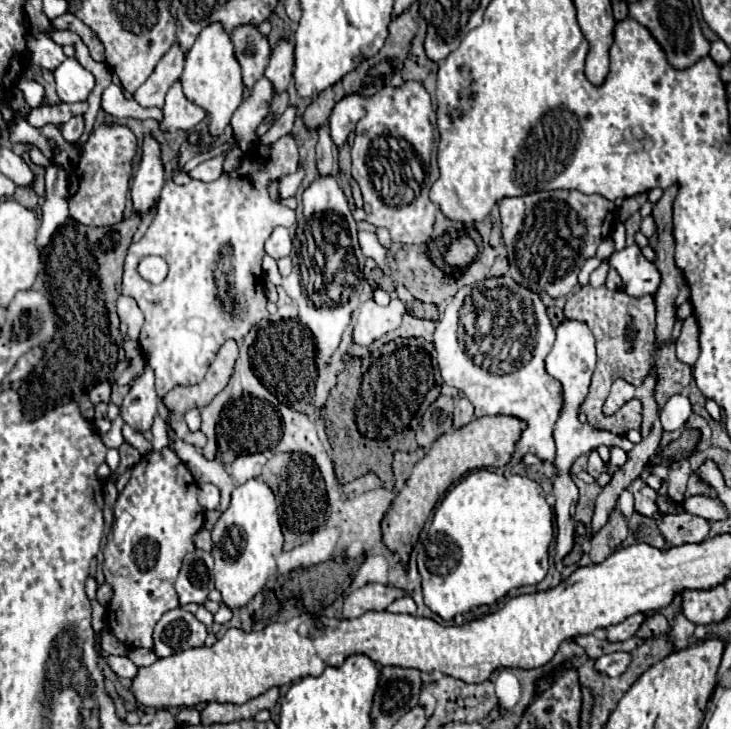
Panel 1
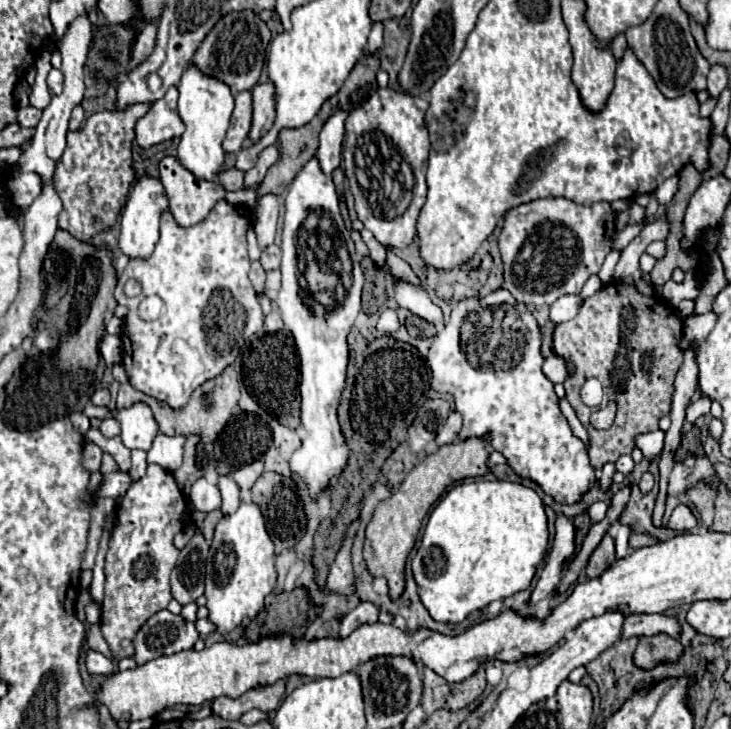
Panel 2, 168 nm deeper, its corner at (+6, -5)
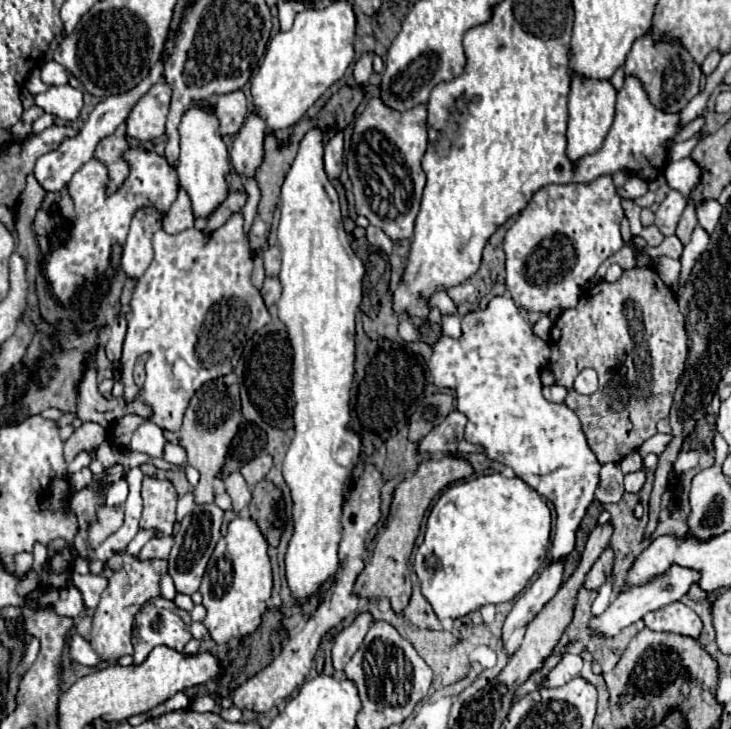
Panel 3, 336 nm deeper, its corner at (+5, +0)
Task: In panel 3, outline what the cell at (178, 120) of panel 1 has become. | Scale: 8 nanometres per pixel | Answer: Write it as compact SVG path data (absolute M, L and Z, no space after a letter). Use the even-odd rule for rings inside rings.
M158 81L154 87L150 87L150 91L132 107L126 119L126 133L142 143L164 135L170 95L172 89L164 81Z

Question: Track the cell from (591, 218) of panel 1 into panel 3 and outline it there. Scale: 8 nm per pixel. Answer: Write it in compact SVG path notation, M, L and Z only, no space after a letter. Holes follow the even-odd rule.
M610 175L592 183L568 183L542 187L504 239L506 251L506 289L514 303L526 311L548 313L552 309L574 309L580 289L588 283L598 267L622 249L620 221L624 211L620 195Z

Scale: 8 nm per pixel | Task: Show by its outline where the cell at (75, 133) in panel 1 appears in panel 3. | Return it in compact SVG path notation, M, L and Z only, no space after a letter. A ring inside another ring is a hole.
M51 86L46 92L36 95L36 105L42 107L46 113L52 113L60 119L74 121L80 115L80 109L82 109L82 91L78 89L78 95L62 95L62 86Z

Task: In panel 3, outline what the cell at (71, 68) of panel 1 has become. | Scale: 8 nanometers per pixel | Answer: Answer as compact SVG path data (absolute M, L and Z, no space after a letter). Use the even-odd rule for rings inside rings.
M48 61L42 67L42 81L46 85L66 85L68 83L68 73L62 65L58 65L56 61Z

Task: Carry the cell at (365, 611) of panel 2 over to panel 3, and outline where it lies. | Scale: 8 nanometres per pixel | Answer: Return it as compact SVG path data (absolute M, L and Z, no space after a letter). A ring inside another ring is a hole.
M360 613L350 627L346 627L344 631L338 633L338 637L334 639L334 647L332 647L332 663L334 663L334 669L338 673L344 671L346 663L358 651L358 647L362 645L364 635L366 635L370 625L372 625L372 615Z

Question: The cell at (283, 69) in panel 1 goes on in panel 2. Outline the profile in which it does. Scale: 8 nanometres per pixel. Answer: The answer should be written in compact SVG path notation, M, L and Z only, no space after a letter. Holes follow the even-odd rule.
M271 80L257 84L251 92L253 92L253 126L251 126L249 136L253 140L259 140L273 126L277 100L273 100L273 82Z

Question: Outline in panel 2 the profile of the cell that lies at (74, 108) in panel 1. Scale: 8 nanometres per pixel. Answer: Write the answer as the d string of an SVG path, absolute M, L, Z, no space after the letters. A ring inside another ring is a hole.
M27 106L27 108L21 108L21 110L19 110L17 122L19 122L21 126L27 126L27 128L29 128L29 126L35 126L35 124L39 122L39 118L41 118L41 110Z

